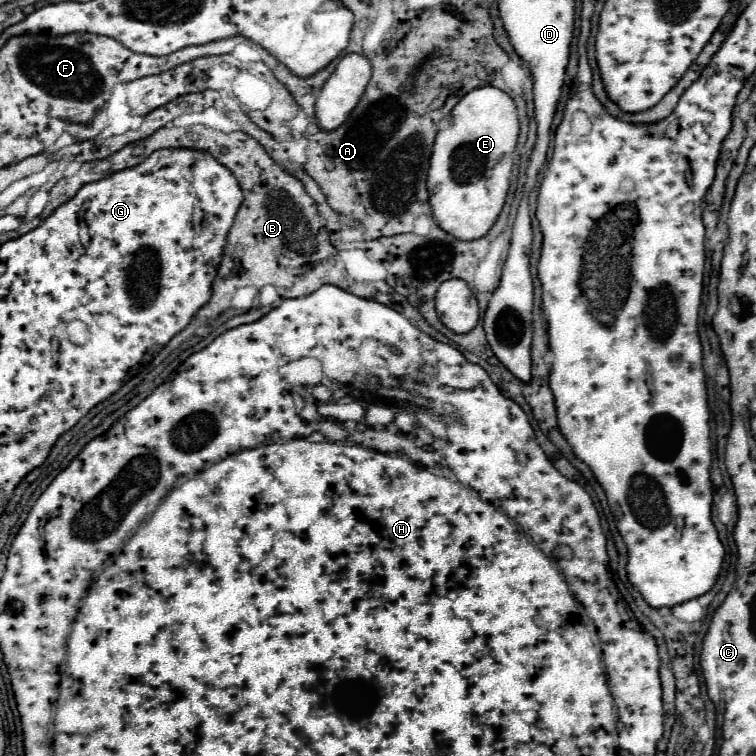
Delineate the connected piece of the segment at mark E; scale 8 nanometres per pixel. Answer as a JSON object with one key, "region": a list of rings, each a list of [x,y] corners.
{"region":[[[492,85],[476,87],[458,101],[458,105],[450,111],[450,115],[438,123],[438,127],[440,131],[434,141],[430,171],[428,171],[428,193],[430,193],[432,215],[436,223],[446,233],[452,233],[454,237],[460,237],[462,241],[480,239],[490,231],[490,227],[498,219],[510,189],[512,153],[516,149],[516,141],[520,133],[516,103],[506,91],[498,87]]]}

